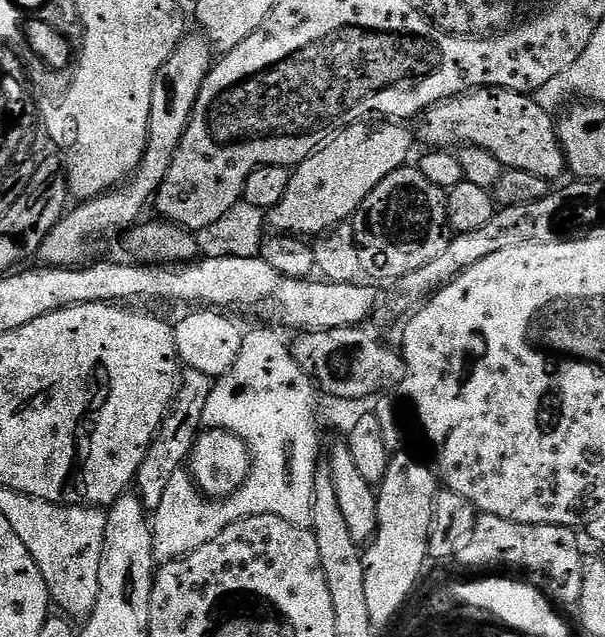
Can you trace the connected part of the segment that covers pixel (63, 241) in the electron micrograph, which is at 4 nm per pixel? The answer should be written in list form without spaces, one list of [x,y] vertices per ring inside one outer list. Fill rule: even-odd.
[[[189,34],[182,39],[181,45],[171,54],[171,58],[161,67],[155,78],[151,90],[149,137],[137,169],[116,188],[110,188],[94,200],[78,203],[74,212],[72,209],[61,217],[61,221],[49,231],[47,238],[41,243],[39,260],[42,265],[50,268],[75,268],[84,265],[90,259],[89,240],[109,236],[112,232],[124,233],[142,219],[141,211],[148,204],[150,207],[151,201],[161,188],[163,178],[167,178],[167,170],[171,170],[175,150],[179,150],[183,134],[191,122],[199,90],[215,63],[214,53],[204,35],[196,35]]]

